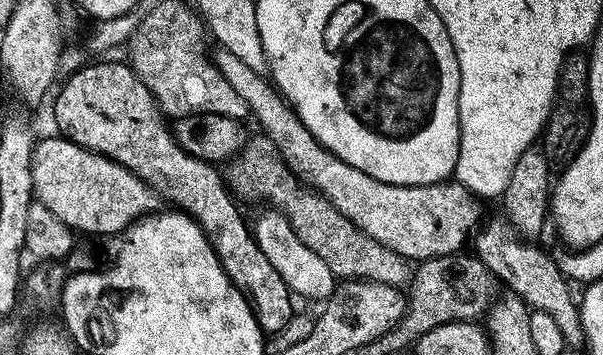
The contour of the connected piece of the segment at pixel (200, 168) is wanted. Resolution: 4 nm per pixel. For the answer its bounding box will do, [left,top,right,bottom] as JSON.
[54,61,296,336]

